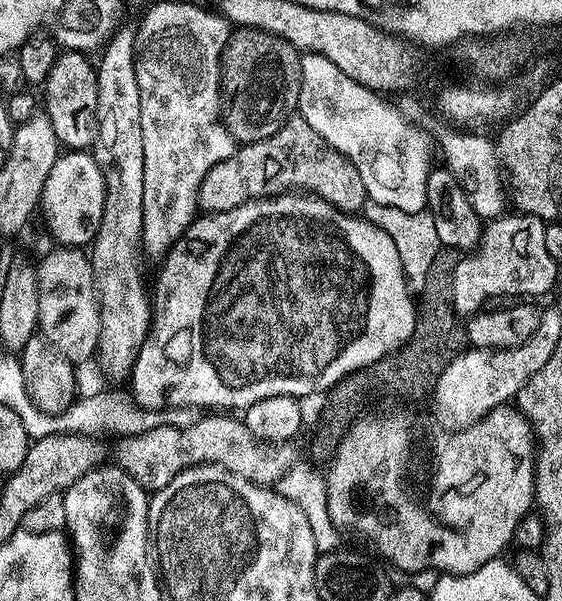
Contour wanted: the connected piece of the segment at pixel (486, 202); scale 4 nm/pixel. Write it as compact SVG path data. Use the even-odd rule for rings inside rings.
M441 125L434 135L432 142L441 150L445 158L444 170L449 171L459 181L463 193L467 195L467 201L471 201L471 209L481 220L488 221L496 219L507 207L507 193L503 188L503 172L501 160L497 157L497 149L492 138L489 139L485 133L474 133L469 129L458 129L453 125ZM506 203L506 207L505 207Z

